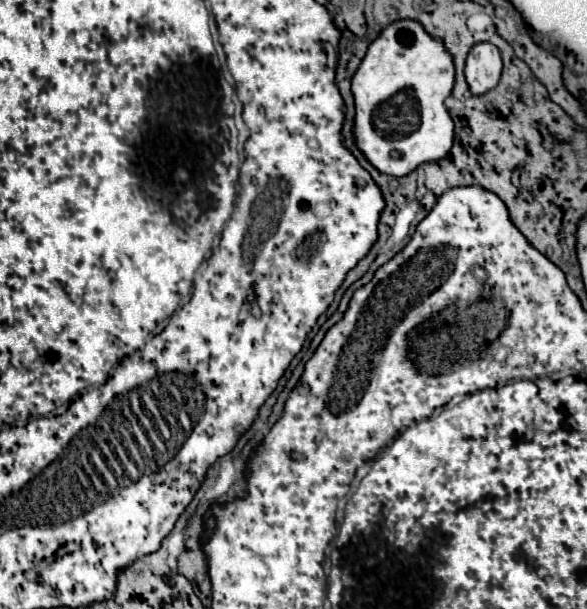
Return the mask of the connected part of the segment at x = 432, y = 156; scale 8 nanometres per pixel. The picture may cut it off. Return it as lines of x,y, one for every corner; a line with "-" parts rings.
395,20
391,22
387,28
381,30
381,34
371,42
369,50
367,50
367,56
363,58
361,66
357,68
355,76
353,76
353,82
351,82
351,92
355,96
355,136
357,136
357,146
363,150
363,154
367,156
367,160
379,170
379,172
385,172
385,174
391,174
391,176
405,176
409,174
413,168
425,164
425,162
433,162
433,160
439,160
443,158
451,144
453,144
453,118
445,106
445,100
451,96
451,90
453,90
453,84
455,84
455,64
453,64
453,56
451,52
445,48
443,40
439,38
433,38
431,34
425,32
425,28
417,22
417,20

